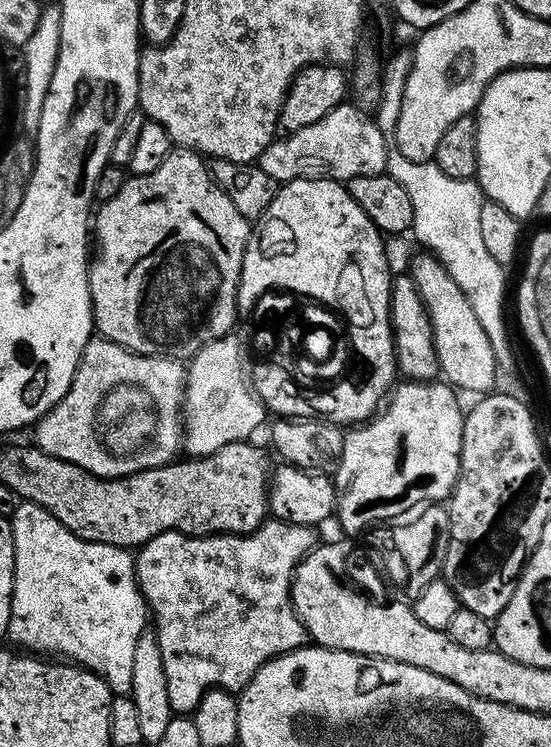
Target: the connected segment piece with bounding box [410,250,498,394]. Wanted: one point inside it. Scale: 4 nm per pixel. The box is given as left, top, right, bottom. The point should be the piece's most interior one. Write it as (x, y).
(466, 357)

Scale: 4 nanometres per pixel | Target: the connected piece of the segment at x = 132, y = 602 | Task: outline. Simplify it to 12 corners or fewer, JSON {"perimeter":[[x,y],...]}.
{"perimeter":[[22,502],[7,639],[131,693],[126,548]]}

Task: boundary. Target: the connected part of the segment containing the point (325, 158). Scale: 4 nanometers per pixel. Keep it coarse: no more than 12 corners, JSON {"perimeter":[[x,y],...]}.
{"perimeter":[[345,102],[275,139],[256,163],[278,184],[385,171],[389,145]]}

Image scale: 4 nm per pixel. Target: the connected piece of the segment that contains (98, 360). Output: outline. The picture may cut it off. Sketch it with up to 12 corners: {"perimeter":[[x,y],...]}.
{"perimeter":[[93,335],[35,447],[95,476],[182,448],[186,368]]}

